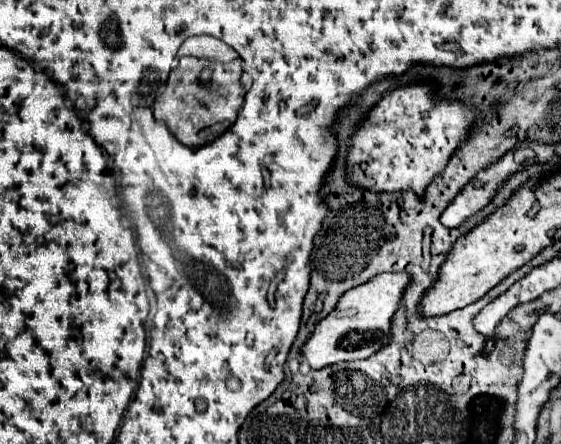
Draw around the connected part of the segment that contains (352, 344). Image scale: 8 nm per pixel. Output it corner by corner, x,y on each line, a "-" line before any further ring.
381,274
369,280
365,286
357,286
341,296
337,308
319,322
311,338
303,346
303,358
311,368
325,368
337,362
363,360
379,352
391,342
391,318
397,312
405,288
411,284
411,274

